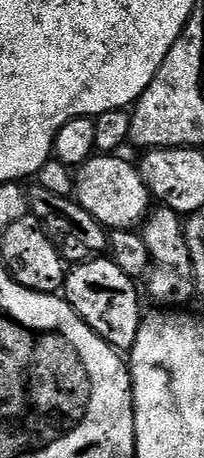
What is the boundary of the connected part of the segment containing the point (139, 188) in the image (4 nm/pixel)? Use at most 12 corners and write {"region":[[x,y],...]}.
{"region":[[95,154],[73,199],[107,230],[137,229],[152,197],[137,163]]}

